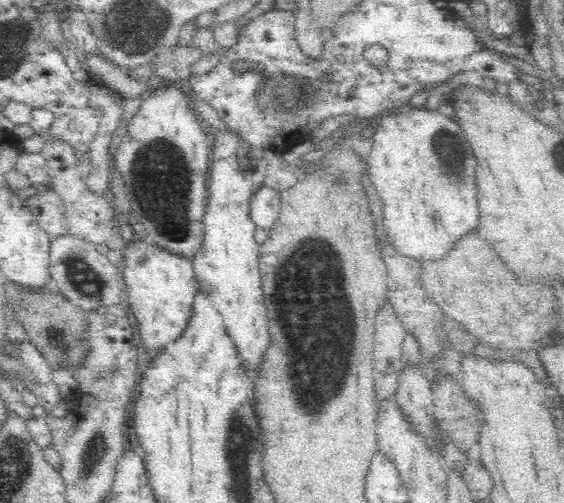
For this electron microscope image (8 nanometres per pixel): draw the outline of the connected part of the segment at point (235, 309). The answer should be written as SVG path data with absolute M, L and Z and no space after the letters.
M227 131L216 133L214 164L210 168L203 220L205 238L200 252L192 261L199 294L211 303L212 310L225 324L227 338L231 347L235 348L238 368L243 376L247 376L247 380L261 376L271 340L258 269L259 246L253 238L256 226L249 220L246 207L249 193L263 183L266 176L266 161L261 150L261 147L253 148L244 139Z

